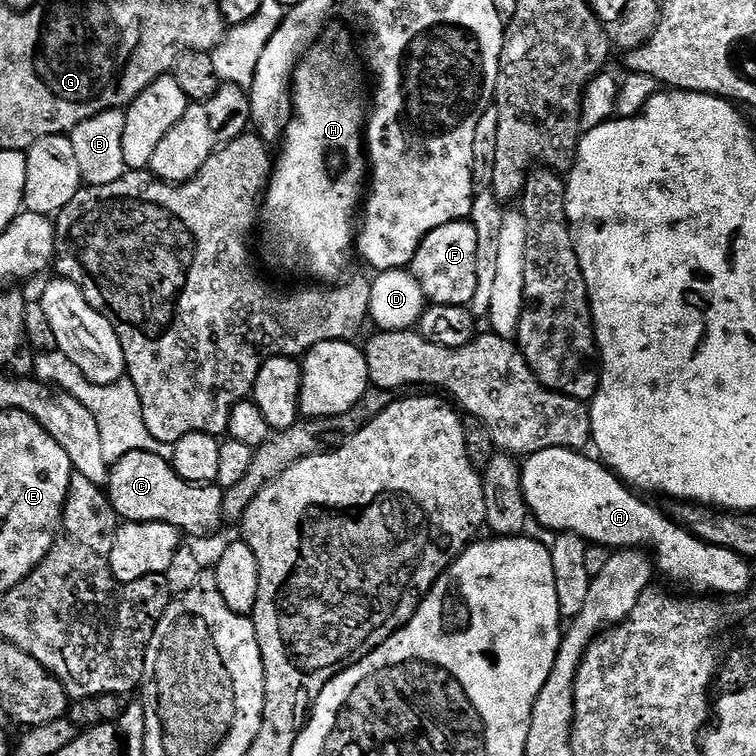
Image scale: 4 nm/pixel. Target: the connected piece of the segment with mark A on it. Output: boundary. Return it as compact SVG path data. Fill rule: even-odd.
M551 448L536 452L527 457L521 467L521 484L528 503L528 511L544 528L549 528L552 534L572 532L581 536L588 544L601 544L613 550L625 548L647 548L654 555L654 568L668 580L681 583L692 590L708 590L710 594L741 594L747 593L753 587L752 568L745 557L739 556L734 550L719 548L699 540L692 532L688 532L675 520L664 516L652 504L647 504L643 495L629 488L611 468L605 466L599 459L584 456L583 451L570 448Z

